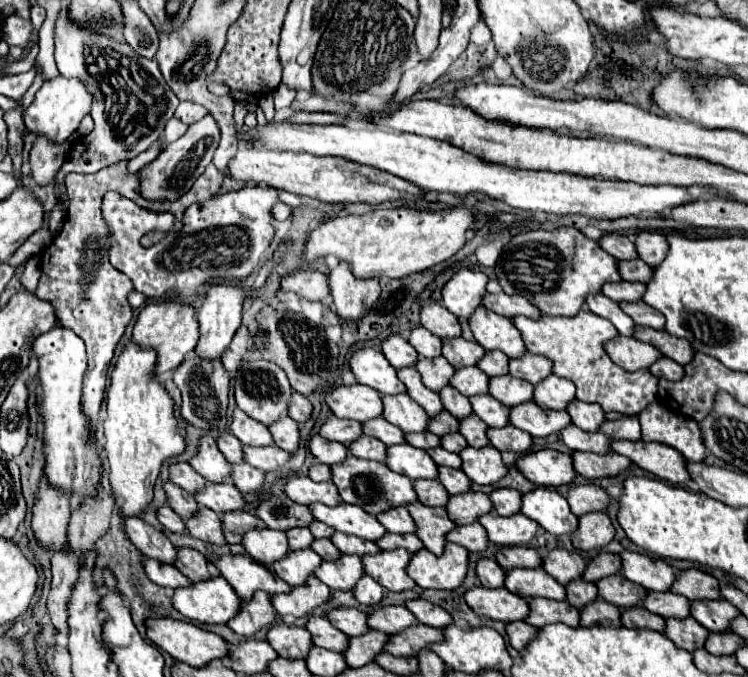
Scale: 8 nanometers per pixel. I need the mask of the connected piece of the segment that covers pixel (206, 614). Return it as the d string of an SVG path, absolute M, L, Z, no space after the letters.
M222 576L174 590L172 604L180 614L200 624L228 624L242 608L240 596Z

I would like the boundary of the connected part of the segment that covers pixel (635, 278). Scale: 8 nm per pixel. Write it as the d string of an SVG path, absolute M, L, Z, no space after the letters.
M636 258L630 262L620 262L620 274L628 282L644 282L648 284L654 276L654 268L648 266L644 260Z

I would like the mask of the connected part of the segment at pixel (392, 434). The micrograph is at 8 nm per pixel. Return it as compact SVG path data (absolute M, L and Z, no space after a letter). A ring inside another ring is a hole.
M384 418L368 420L368 422L362 424L362 428L364 428L366 434L382 440L386 446L394 446L394 444L404 444L406 442L404 432L398 426L394 426L388 420L384 420Z

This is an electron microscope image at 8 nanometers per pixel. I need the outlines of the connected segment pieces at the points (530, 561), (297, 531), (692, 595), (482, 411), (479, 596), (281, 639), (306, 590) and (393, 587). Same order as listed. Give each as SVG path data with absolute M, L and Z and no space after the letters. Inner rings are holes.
M504 548L496 554L498 564L504 570L514 570L514 568L540 568L542 566L542 556L538 554L538 550L532 548Z
M292 528L286 532L288 540L290 540L290 548L292 550L302 550L302 548L310 548L314 542L314 536L308 528Z
M690 568L678 574L678 580L674 582L674 588L670 588L674 594L682 594L688 600L720 600L720 584L714 576Z
M490 394L486 396L472 396L472 410L476 416L480 416L490 428L502 428L510 424L510 408L500 404Z
M474 586L466 592L466 602L470 608L484 618L500 620L500 622L514 622L526 620L530 606L526 599L513 594L508 589L489 589L483 586Z
M282 622L270 628L268 642L272 644L272 648L276 648L280 658L288 658L288 660L296 660L296 658L306 660L306 656L310 654L310 648L314 646L312 636L306 628L286 626Z
M310 576L310 580L306 580L304 586L292 588L288 594L278 594L272 596L272 604L274 610L280 616L294 616L294 618L302 618L302 616L310 616L318 606L330 602L332 592L326 584L322 584L316 576Z
M398 548L390 552L380 552L376 556L364 556L362 562L364 562L366 574L372 576L382 588L390 592L404 592L416 586L406 572L410 558L412 558L410 552Z

